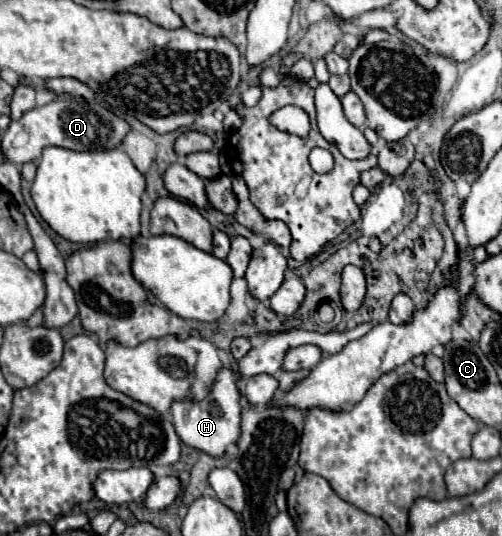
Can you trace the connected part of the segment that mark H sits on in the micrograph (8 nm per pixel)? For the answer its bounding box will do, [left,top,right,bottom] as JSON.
[171,367,241,457]

